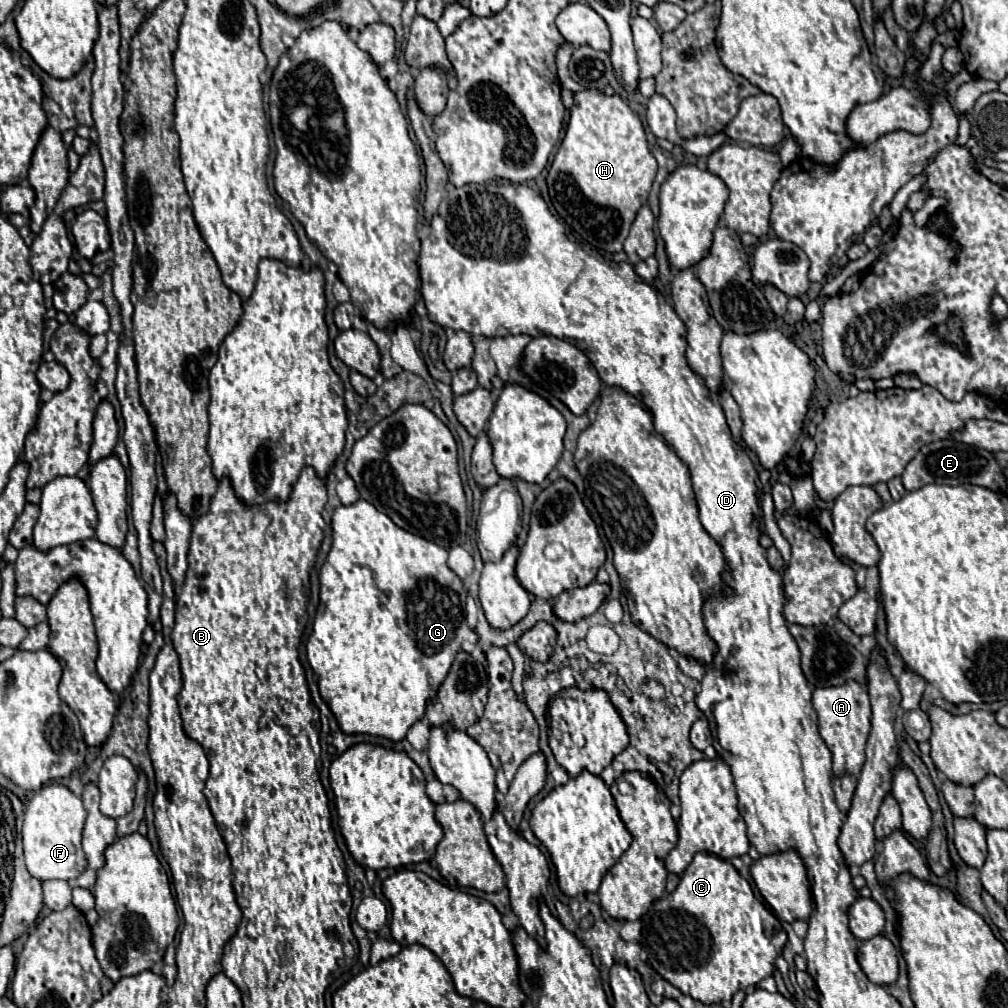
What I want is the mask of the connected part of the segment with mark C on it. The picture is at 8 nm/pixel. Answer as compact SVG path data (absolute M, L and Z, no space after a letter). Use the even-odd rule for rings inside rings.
M698 852L680 876L678 888L672 894L656 900L642 918L642 938L648 960L662 978L666 978L682 994L692 996L702 1004L714 1004L730 1000L736 992L748 990L772 976L774 962L786 944L786 930L782 922L756 900L750 884L728 860Z

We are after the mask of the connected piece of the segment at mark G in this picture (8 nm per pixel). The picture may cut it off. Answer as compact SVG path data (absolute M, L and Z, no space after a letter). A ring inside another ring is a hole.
M358 500L350 506L338 506L332 514L332 548L326 556L326 562L320 570L320 604L314 618L314 630L306 644L306 654L312 670L318 676L318 688L322 700L330 706L332 714L338 720L338 726L344 734L370 734L370 736L382 736L392 742L400 742L406 738L406 732L414 722L418 722L426 714L426 704L434 700L438 694L438 688L442 680L446 678L446 672L450 670L450 664L454 662L454 656L460 652L462 642L476 644L478 636L468 628L466 624L466 588L464 582L448 568L448 552L446 548L424 540L422 536L410 534L402 528L398 528L386 514L378 512L370 502Z

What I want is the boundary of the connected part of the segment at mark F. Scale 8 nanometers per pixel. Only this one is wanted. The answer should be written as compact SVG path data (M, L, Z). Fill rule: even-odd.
M62 784L44 786L40 792L32 796L32 800L26 806L22 842L26 868L34 878L46 882L46 880L72 880L80 876L80 872L86 868L80 844L84 820L86 810L82 806L82 800Z

